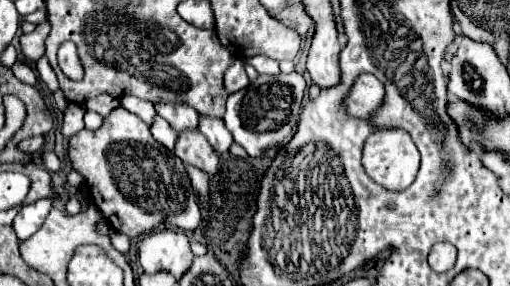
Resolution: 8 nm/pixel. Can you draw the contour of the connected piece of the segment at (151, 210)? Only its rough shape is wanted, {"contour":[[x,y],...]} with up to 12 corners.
{"contour":[[123,107],[69,139],[73,169],[131,239],[201,221],[179,157]]}

